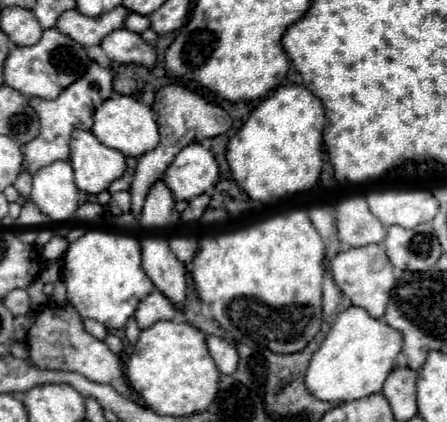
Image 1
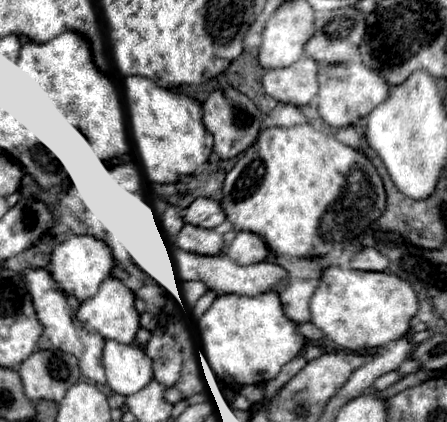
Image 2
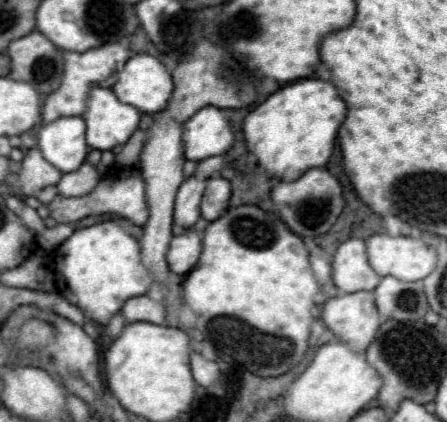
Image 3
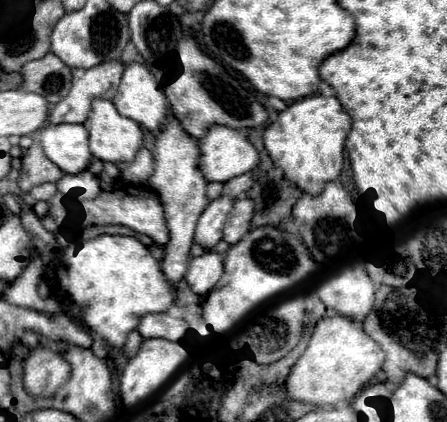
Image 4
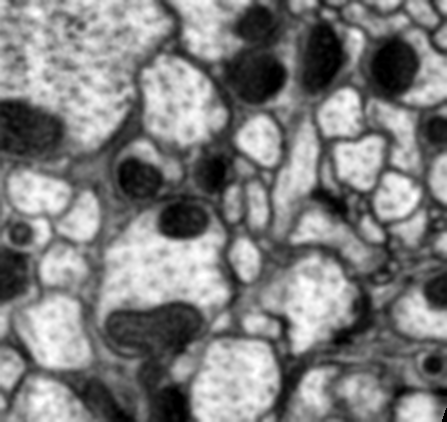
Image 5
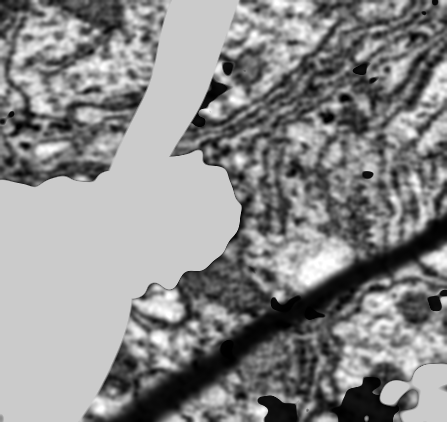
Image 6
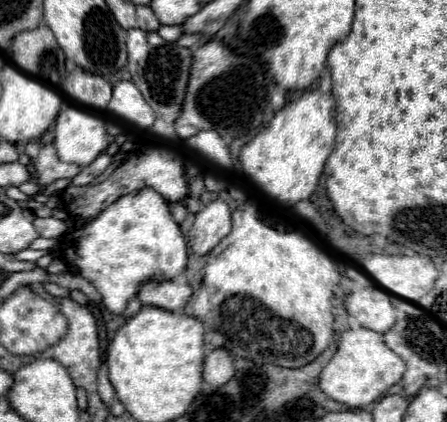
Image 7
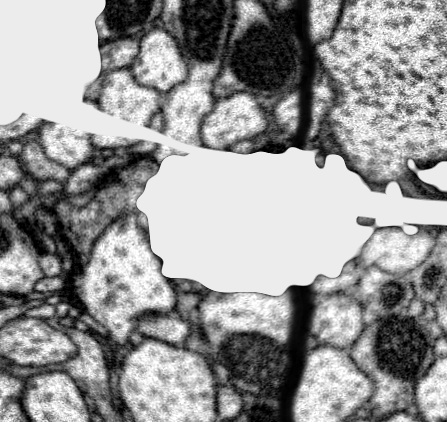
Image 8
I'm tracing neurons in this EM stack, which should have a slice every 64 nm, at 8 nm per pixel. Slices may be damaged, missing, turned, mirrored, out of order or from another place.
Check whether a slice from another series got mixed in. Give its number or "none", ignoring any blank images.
6

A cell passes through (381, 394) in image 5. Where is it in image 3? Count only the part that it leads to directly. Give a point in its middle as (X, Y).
(35, 334)

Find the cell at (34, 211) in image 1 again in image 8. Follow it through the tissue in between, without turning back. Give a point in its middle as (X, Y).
(34, 158)

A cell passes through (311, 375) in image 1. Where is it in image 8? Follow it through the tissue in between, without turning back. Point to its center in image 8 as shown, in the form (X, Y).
(331, 391)

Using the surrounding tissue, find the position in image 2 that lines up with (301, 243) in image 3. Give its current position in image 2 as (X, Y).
(265, 130)

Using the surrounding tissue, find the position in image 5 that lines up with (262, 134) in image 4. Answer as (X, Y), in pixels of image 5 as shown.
(233, 113)

